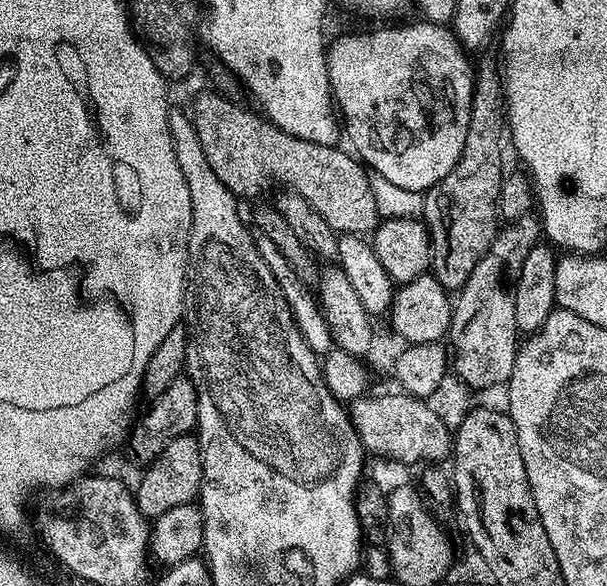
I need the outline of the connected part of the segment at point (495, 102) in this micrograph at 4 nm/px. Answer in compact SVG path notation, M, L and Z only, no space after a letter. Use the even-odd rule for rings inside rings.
M497 55L485 56L476 64L474 97L468 118L468 134L464 138L464 150L447 176L439 184L426 189L422 201L422 216L430 234L433 252L432 275L447 290L461 290L464 287L473 267L488 251L500 229L498 196L504 177L502 70Z

